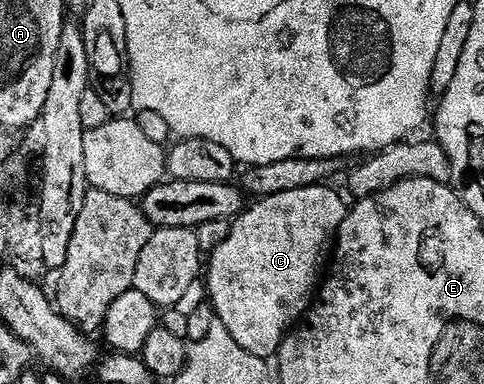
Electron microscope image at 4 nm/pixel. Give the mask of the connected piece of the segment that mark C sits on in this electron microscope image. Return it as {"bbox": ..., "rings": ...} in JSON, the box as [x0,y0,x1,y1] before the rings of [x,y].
{"bbox":[209,184,348,361],"rings":[[[321,184],[308,186],[304,190],[288,190],[284,194],[264,196],[251,203],[229,225],[230,233],[215,246],[211,256],[209,253],[209,303],[213,305],[217,319],[228,326],[228,334],[232,334],[234,341],[248,350],[248,354],[256,354],[264,361],[277,357],[282,340],[306,315],[306,310],[320,287],[320,277],[323,275],[328,253],[335,243],[338,227],[344,222],[347,211],[348,204],[342,201],[341,194],[333,192],[330,186]]]}

